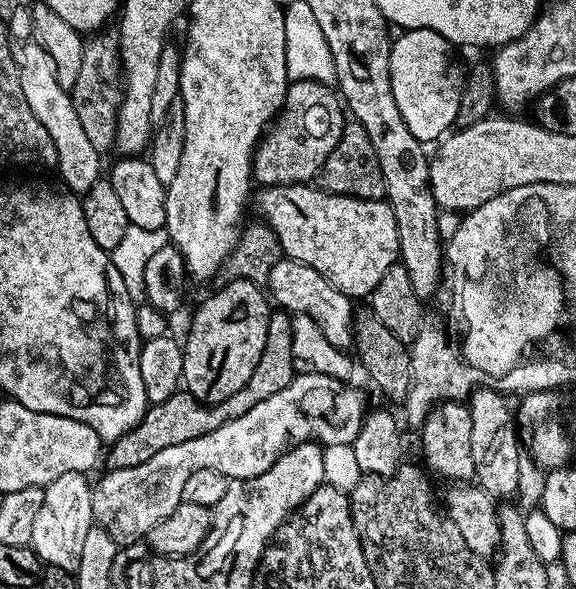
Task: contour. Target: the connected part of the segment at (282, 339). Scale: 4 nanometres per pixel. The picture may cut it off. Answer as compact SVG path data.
M276 309L268 317L268 336L262 357L250 373L250 381L234 393L234 397L226 397L221 403L199 403L187 389L174 392L166 401L153 403L145 411L142 421L130 429L122 437L118 437L106 451L106 463L111 470L126 469L134 465L142 465L142 461L150 461L154 453L162 453L162 449L170 449L170 445L182 445L186 441L194 441L194 437L202 437L206 433L214 433L226 421L234 417L242 417L242 413L254 409L258 401L266 401L274 393L286 389L294 374L292 357L292 320L283 310Z

